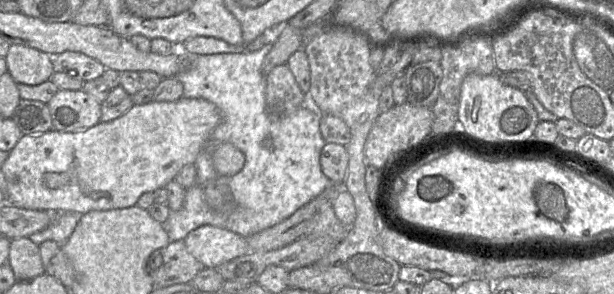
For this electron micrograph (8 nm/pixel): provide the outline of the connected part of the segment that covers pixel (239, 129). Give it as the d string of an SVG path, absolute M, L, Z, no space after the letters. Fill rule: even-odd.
M268 43L257 51L242 53L189 55L189 66L177 76L173 76L183 84L183 97L202 98L214 103L220 112L221 122L213 130L194 162L197 184L186 190L182 207L177 211L170 210L167 220L162 223L170 242L184 240L188 233L203 225L224 228L248 238L289 218L332 184L322 172L320 165L321 150L326 144L320 132L321 114L310 102L281 121L271 120L266 112L267 75L262 72L262 64L272 46L272 43ZM226 142L233 144L245 155L242 170L233 176L220 176L213 166L214 149ZM208 183L226 185L234 202L232 212L216 212L209 207L203 188Z

